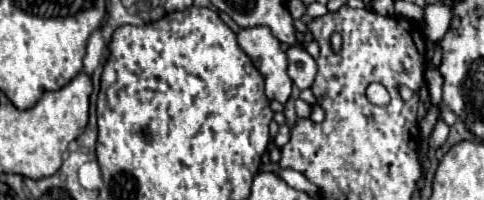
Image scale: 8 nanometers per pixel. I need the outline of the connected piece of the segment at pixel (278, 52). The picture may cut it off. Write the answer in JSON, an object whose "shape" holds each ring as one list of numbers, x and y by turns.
{"shape":[[265,26,245,28,237,34,237,40,241,50,265,78,267,98,285,104,291,96,291,78,287,76,287,56,279,40]]}

